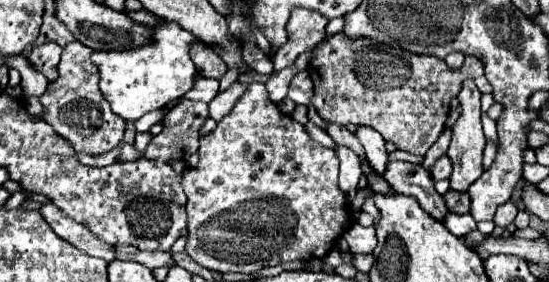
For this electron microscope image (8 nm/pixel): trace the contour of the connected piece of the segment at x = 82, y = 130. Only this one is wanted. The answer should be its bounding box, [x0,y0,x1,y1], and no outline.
[39,41,127,155]

